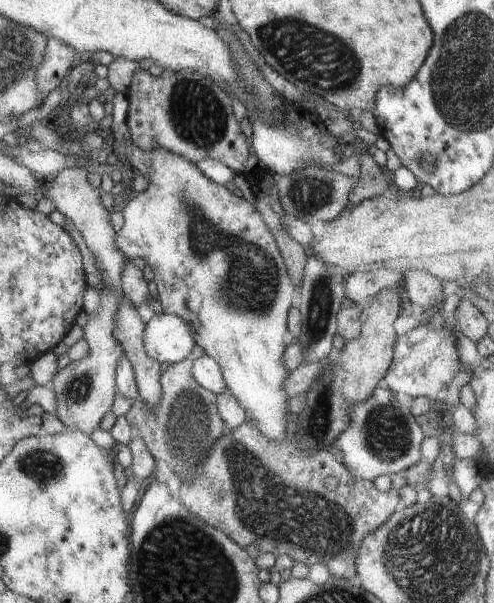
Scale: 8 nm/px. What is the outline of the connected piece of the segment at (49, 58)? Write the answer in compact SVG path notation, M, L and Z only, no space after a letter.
M48 37L43 62L35 72L36 85L41 96L58 86L60 80L68 74L80 57L74 49L55 37Z

